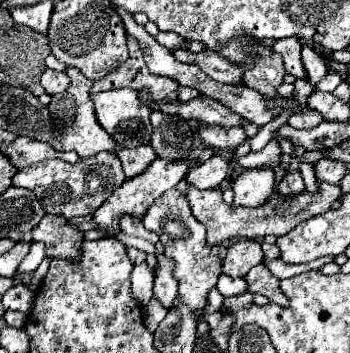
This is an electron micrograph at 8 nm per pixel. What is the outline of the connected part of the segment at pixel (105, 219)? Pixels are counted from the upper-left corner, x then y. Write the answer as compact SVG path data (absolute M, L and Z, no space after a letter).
M156 158L148 170L144 170L142 174L126 180L96 212L94 212L94 222L98 224L98 230L102 230L106 236L112 236L112 230L118 228L118 220L120 220L120 214L132 214L132 216L138 216L142 218L146 214L146 210L150 208L150 202L154 202L160 194L164 194L164 190L170 190L174 188L190 168L196 166L196 160L188 158L188 160L182 160L182 162L166 162L162 158Z

